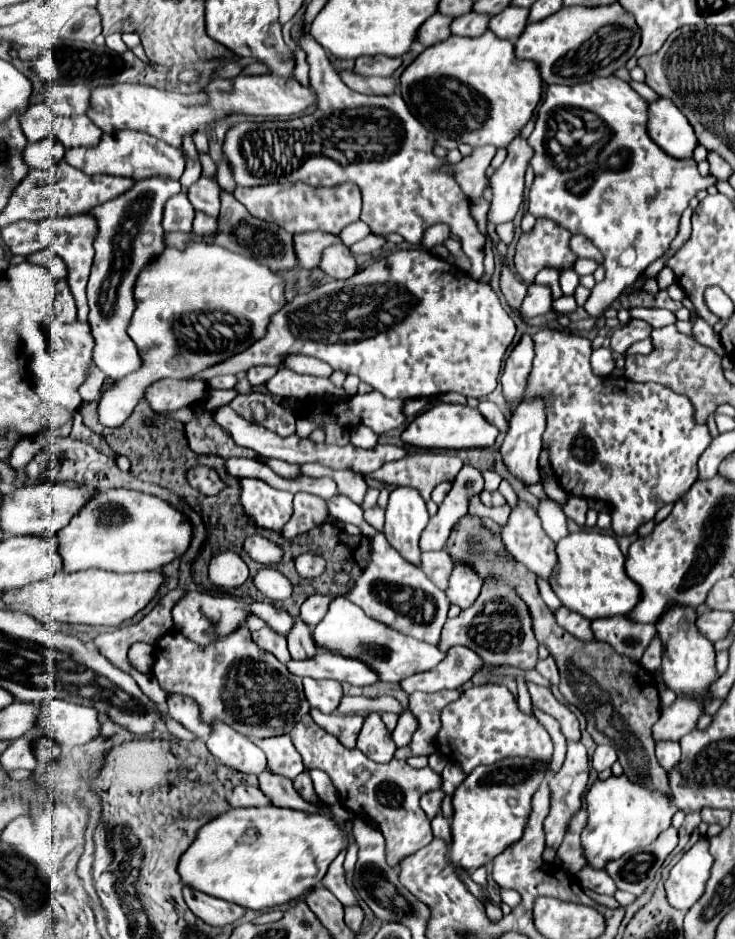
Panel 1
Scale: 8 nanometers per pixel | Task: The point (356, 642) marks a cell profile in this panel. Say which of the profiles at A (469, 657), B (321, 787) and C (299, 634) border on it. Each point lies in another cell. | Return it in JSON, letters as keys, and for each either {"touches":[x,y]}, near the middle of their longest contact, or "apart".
{"A":{"touches":[426,670]},"B":"apart","C":{"touches":[313,639]}}

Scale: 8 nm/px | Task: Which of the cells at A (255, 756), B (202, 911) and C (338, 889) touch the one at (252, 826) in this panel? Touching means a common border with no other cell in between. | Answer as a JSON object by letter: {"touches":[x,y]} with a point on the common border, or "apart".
{"A":"apart","B":{"touches":[217,897]},"C":{"touches":[331,863]}}

